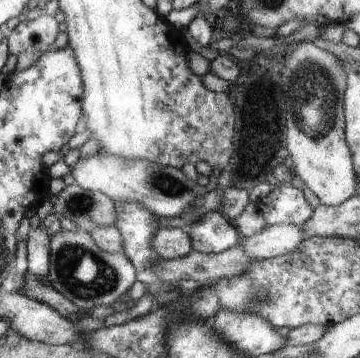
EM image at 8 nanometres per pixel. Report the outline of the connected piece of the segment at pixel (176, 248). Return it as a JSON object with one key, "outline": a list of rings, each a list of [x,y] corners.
{"outline":[[[160,228],[152,237],[152,247],[161,259],[178,259],[192,251],[192,242],[187,229]]]}

